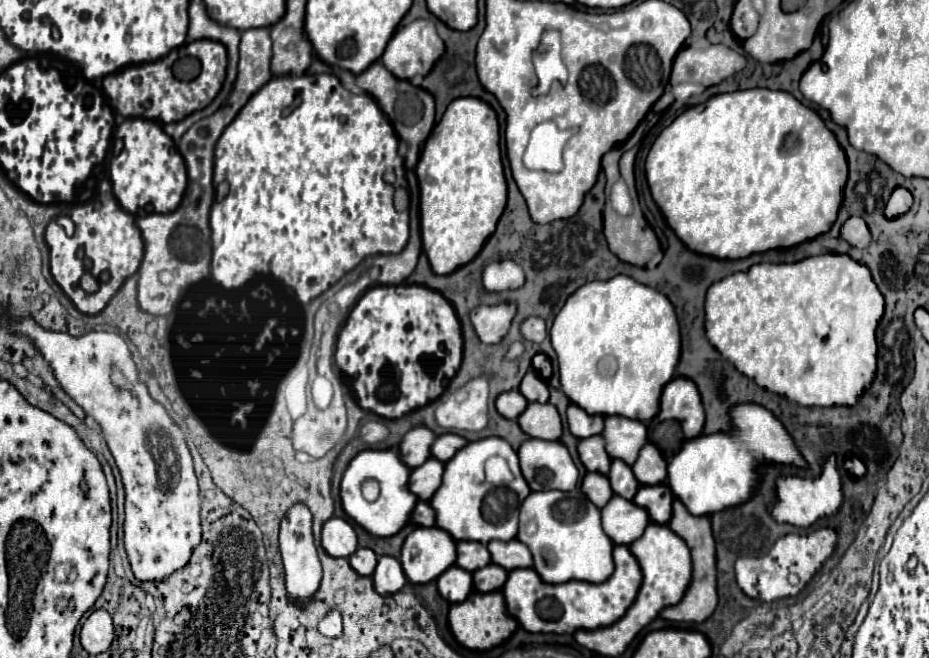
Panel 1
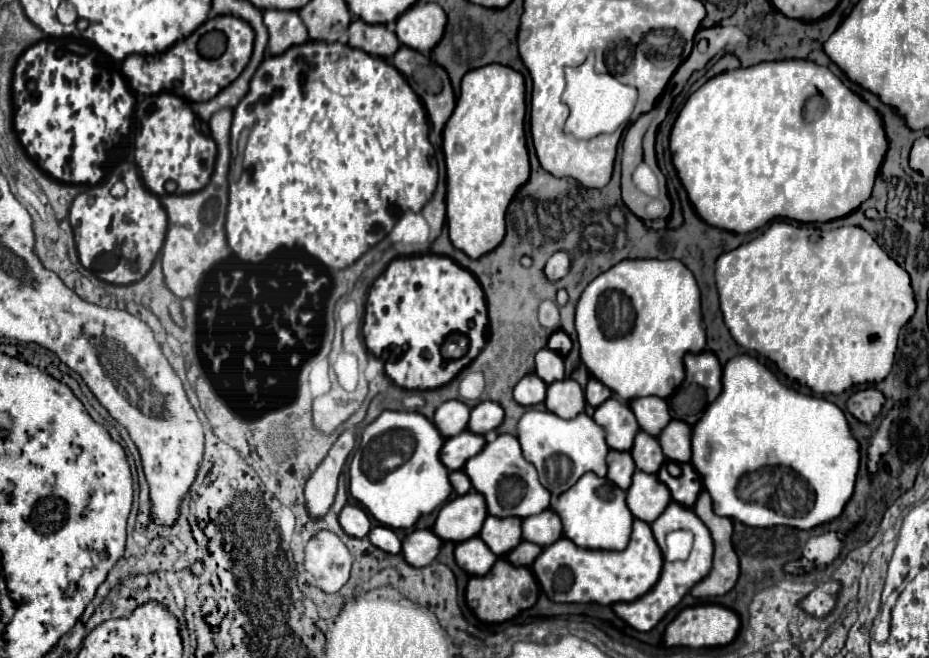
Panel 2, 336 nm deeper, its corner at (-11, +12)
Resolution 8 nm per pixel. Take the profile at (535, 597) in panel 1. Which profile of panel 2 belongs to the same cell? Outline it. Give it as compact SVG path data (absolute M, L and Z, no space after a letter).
M633 521L631 541L625 551L591 551L581 549L573 541L561 537L557 543L545 547L531 565L535 579L543 593L555 603L601 603L613 605L621 601L635 601L657 583L663 567L663 555L657 547L651 527Z

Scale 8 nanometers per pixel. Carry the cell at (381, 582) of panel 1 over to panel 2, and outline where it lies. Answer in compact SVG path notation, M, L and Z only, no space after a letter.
M417 529L409 533L403 541L403 557L411 567L425 567L429 565L441 547L441 539L433 535L429 529Z

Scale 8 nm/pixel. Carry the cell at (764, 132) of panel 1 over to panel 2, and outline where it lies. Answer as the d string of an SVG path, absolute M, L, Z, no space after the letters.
M789 59L789 61L771 61L771 63L759 63L747 69L735 69L721 73L713 79L709 79L703 87L699 87L681 109L669 137L669 149L671 149L671 161L677 169L677 175L689 195L689 201L693 203L697 215L711 227L733 231L733 233L751 233L771 219L793 219L801 223L827 223L839 217L849 215L855 211L865 199L869 199L877 167L881 165L881 159L885 155L887 139L885 131L881 127L881 117L877 111L873 111L861 97L857 97L851 89L847 89L841 79L837 79L827 67L821 67L813 61L803 59Z

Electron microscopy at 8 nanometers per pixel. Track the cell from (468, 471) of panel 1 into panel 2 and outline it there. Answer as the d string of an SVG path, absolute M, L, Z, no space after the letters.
M505 433L505 435L497 435L493 441L487 441L483 451L465 463L463 471L467 473L473 489L485 497L487 513L493 517L525 519L549 507L551 493L539 483L537 469L523 457L515 435Z

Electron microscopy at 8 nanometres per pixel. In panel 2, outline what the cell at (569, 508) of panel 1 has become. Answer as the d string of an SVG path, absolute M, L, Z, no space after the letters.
M585 473L571 489L557 497L557 501L551 505L551 511L561 519L563 537L579 547L595 551L623 551L629 543L633 515L625 507L625 491L621 491L609 479Z

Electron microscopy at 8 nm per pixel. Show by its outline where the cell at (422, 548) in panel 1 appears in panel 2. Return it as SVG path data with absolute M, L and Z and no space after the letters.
M471 489L469 495L453 497L441 507L433 525L433 533L443 541L461 543L479 535L485 517L485 499Z

